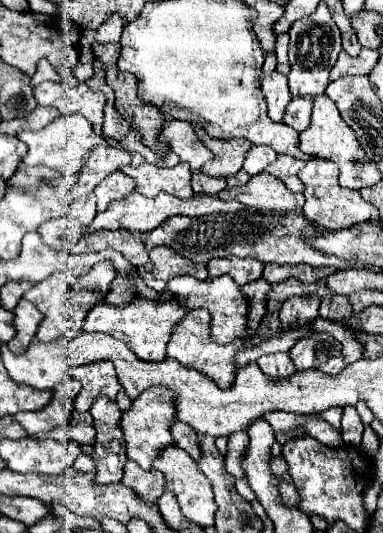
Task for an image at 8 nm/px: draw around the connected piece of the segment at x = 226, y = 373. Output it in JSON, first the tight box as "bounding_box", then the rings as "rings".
{"bounding_box":[166,308,248,388],"rings":[[[204,308],[190,310],[186,314],[186,318],[180,320],[180,324],[176,324],[166,350],[168,350],[168,356],[170,358],[178,360],[186,368],[196,368],[204,376],[208,376],[210,380],[214,380],[218,388],[228,388],[232,384],[232,380],[234,380],[234,356],[236,356],[236,352],[240,348],[248,346],[248,342],[234,340],[234,342],[228,342],[228,344],[216,344],[210,338],[208,326],[210,326],[210,314]]]}

